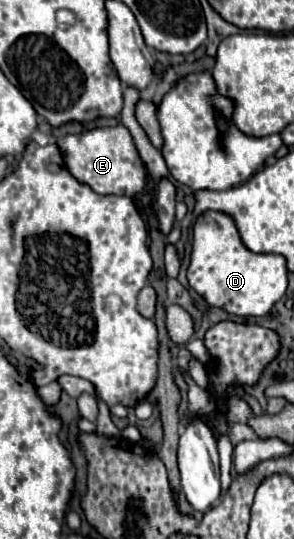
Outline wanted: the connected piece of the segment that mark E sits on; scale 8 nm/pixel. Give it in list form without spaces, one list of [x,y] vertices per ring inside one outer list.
[[[118,124],[114,128],[96,128],[84,134],[70,134],[58,140],[64,154],[66,168],[84,184],[88,184],[96,194],[122,194],[134,196],[144,190],[144,164],[132,142],[130,132]]]

